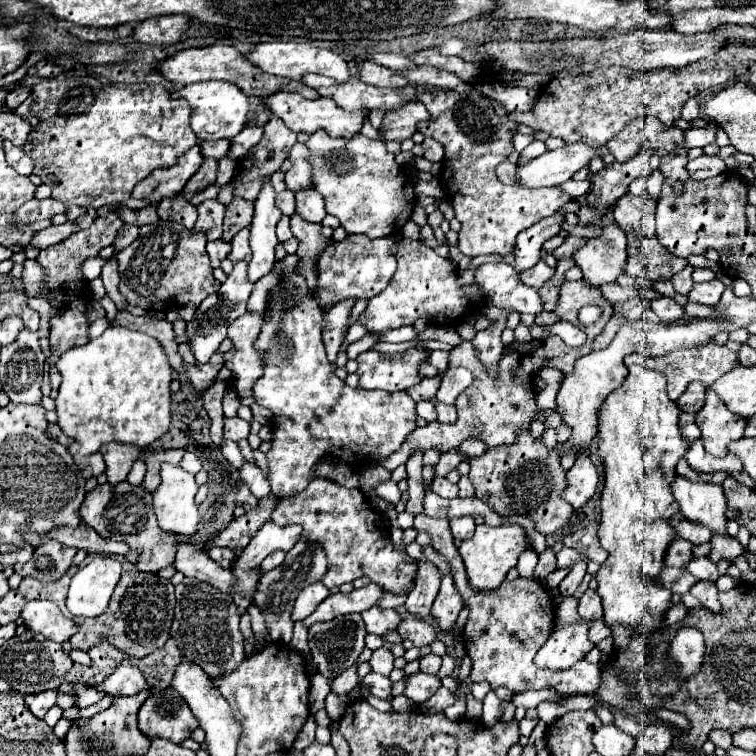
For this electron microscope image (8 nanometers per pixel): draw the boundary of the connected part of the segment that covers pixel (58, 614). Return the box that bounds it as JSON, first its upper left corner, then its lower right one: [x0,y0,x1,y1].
[22,600,76,642]

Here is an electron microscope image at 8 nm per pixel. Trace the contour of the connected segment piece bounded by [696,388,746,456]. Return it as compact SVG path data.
M706 388L706 404L696 414L696 424L702 430L704 448L712 456L726 456L728 444L742 438L746 428L746 420L728 412L712 388Z

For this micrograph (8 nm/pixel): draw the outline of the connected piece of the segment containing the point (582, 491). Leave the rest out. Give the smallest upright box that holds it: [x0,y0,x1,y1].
[562,448,600,508]

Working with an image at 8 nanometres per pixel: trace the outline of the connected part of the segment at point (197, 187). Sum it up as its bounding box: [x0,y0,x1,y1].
[182,158,218,200]

